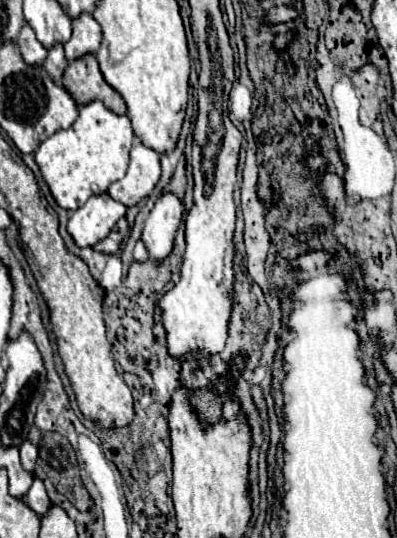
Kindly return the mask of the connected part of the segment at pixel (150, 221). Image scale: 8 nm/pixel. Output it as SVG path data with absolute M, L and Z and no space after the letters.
M171 193L161 195L161 199L157 199L155 207L151 209L141 239L153 263L161 263L171 253L181 223L181 215L183 203Z

